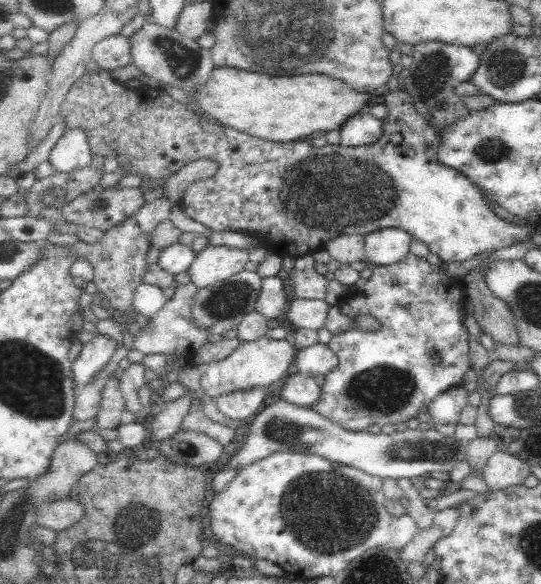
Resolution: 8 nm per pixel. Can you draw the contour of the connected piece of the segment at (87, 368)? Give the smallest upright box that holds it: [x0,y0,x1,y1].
[72,336,117,390]

